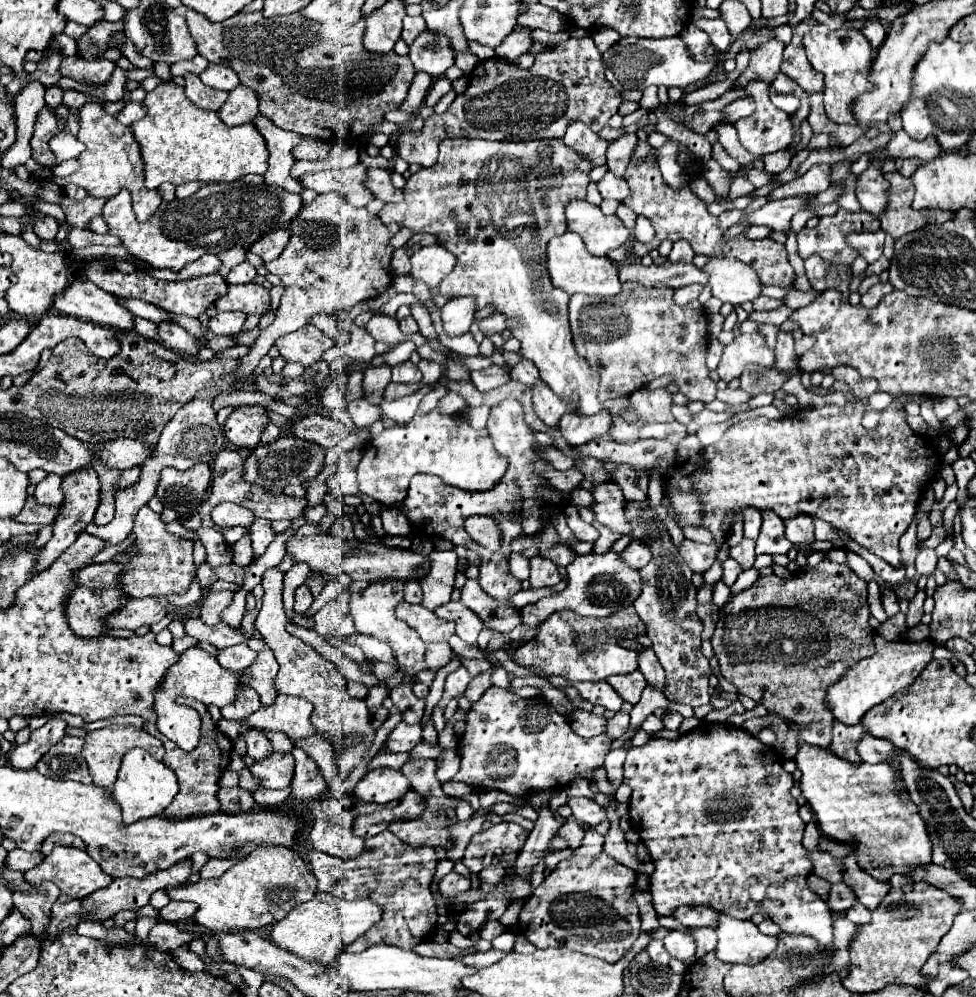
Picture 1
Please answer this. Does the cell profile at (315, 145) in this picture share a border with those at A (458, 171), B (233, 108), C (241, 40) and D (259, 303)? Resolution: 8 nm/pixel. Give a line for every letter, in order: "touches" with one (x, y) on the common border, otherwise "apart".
A: apart
B: apart
C: touches (319, 138)
D: apart

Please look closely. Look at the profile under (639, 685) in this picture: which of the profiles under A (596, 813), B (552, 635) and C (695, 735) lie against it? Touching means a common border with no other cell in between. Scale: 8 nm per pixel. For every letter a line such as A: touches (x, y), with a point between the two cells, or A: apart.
A: apart
B: touches (621, 673)
C: apart

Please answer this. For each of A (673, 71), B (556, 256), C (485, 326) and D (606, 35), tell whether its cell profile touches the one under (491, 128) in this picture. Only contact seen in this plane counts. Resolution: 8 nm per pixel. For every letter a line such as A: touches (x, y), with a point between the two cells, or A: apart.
A: touches (605, 77)
B: apart
C: apart
D: touches (594, 42)

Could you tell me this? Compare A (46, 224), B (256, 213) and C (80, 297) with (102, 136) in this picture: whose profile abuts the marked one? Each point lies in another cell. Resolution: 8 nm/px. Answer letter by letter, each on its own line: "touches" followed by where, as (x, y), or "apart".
A: apart
B: touches (131, 205)
C: apart

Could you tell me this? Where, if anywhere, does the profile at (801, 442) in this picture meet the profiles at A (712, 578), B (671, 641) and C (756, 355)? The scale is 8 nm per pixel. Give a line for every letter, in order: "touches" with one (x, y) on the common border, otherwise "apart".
A: touches (709, 567)
B: touches (685, 559)
C: apart

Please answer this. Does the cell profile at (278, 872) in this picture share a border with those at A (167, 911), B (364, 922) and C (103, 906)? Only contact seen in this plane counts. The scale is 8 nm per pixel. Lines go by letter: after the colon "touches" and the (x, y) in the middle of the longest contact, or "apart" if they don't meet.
A: touches (187, 901)
B: touches (293, 909)
C: touches (175, 884)

